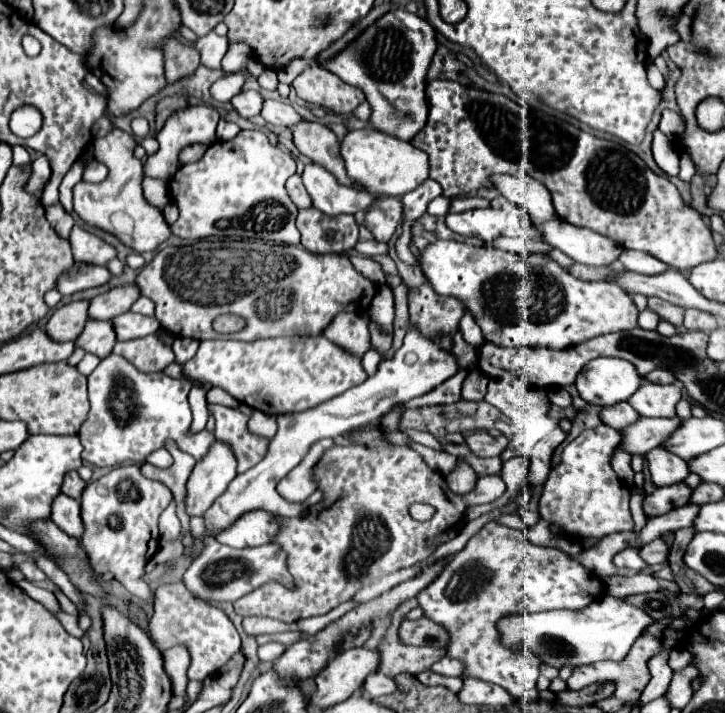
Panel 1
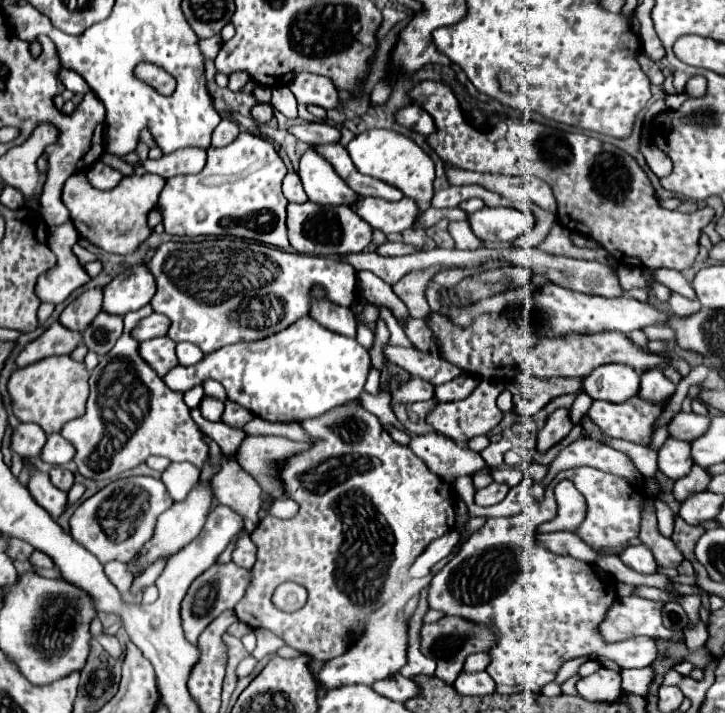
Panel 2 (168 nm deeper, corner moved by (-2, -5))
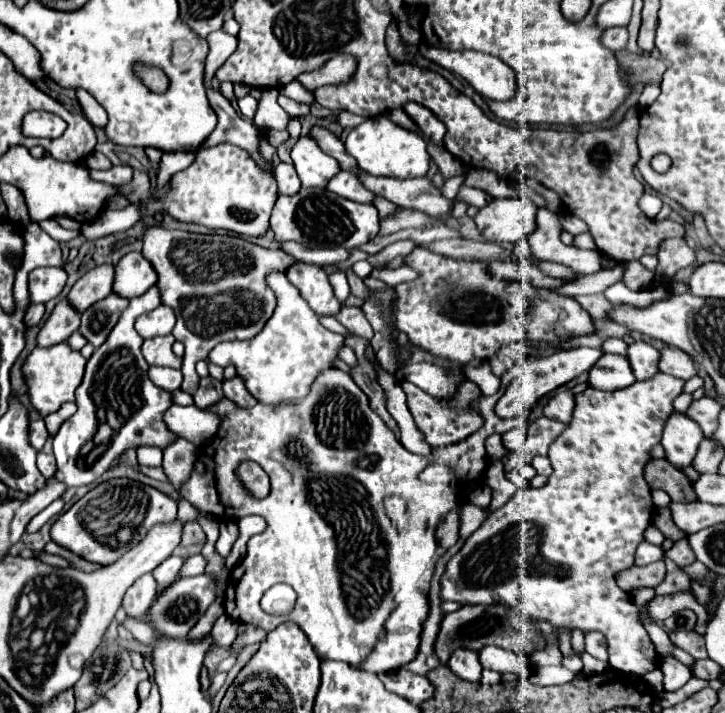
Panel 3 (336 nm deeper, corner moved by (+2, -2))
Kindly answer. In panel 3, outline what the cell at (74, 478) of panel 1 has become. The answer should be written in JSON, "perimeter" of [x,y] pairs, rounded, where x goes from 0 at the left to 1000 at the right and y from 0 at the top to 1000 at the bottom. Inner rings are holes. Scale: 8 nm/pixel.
{"perimeter":[[[54,634],[51,637],[51,656],[57,659],[57,665],[62,670],[70,670],[79,659],[79,651],[76,651],[76,642],[70,637],[62,637],[62,634]]]}

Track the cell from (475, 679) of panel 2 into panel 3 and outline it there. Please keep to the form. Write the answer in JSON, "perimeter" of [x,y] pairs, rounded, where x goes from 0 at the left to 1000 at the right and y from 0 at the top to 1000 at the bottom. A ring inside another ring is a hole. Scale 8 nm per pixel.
{"perimeter":[[[630,912],[625,914],[625,920],[619,923],[617,931],[633,951],[639,954],[650,954],[650,957],[661,957],[663,954],[663,928],[658,926],[658,914],[641,914],[641,912]]]}

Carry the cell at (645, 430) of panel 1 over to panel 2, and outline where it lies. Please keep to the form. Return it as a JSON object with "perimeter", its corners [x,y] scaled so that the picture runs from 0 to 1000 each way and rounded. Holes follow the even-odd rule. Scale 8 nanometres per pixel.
{"perimeter":[[[939,576],[926,588],[920,602],[923,602],[923,613],[928,613],[928,616],[956,619],[956,616],[961,616],[964,610],[972,607],[975,596],[978,596],[978,585]]]}

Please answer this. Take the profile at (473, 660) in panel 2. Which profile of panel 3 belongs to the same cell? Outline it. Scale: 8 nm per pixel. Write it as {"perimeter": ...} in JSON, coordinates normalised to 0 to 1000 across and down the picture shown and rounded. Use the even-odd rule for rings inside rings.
{"perimeter":[[[672,906],[666,912],[661,912],[661,926],[666,931],[666,937],[674,940],[686,940],[686,942],[710,942],[719,945],[721,951],[730,951],[732,945],[732,934],[727,928],[727,920],[686,909],[686,906]]]}

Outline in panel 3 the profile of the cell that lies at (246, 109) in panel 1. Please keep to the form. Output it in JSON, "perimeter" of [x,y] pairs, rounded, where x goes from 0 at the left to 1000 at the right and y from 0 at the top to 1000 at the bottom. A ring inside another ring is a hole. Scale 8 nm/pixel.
{"perimeter":[[[379,123],[363,126],[363,137],[357,143],[357,154],[349,165],[352,177],[357,182],[396,182],[396,174],[404,163],[399,163],[385,146],[382,146],[385,129]]]}

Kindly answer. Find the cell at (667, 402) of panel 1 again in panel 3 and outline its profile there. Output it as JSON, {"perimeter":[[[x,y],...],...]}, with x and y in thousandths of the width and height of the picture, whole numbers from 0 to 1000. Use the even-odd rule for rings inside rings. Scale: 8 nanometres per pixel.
{"perimeter":[[[879,477],[879,480],[868,482],[865,502],[870,508],[870,516],[873,516],[873,525],[876,525],[879,533],[892,533],[909,519],[906,516],[909,494],[898,482],[892,482],[887,477]]]}

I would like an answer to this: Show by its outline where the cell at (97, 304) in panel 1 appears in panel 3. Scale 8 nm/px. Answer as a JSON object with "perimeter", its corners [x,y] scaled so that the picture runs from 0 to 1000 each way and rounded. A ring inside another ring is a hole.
{"perimeter":[[[194,353],[172,356],[159,373],[156,407],[170,418],[194,415],[214,396],[217,396],[217,381],[211,381],[211,373],[203,365],[197,365]]]}

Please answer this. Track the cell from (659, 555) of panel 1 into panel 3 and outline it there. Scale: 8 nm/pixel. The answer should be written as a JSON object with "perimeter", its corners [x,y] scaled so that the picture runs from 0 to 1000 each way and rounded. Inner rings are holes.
{"perimeter":[[[942,755],[939,763],[931,760],[931,769],[923,771],[923,774],[917,774],[917,780],[923,780],[923,783],[926,783],[934,794],[939,794],[939,797],[945,797],[945,794],[950,794],[950,791],[956,791],[956,788],[961,785],[961,783],[956,780],[956,771],[950,769],[948,755]]]}

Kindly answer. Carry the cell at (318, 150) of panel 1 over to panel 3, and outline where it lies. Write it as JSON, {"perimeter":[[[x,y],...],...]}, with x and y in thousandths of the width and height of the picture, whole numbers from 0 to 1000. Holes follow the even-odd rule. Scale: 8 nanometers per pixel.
{"perimeter":[[[512,244],[495,247],[498,258],[512,266],[514,272],[523,272],[542,286],[581,295],[594,303],[617,303],[622,295],[622,281],[608,272],[603,261],[586,247],[586,250],[567,250],[567,252],[548,252],[548,250],[520,250]]]}

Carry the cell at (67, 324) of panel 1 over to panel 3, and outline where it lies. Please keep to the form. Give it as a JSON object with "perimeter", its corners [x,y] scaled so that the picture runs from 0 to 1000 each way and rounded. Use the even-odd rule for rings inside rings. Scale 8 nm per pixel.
{"perimeter":[[[139,370],[139,373],[126,376],[114,390],[109,390],[101,398],[101,404],[92,415],[95,424],[101,426],[101,432],[114,438],[126,426],[150,415],[156,410],[156,387],[159,387],[156,370]]]}

